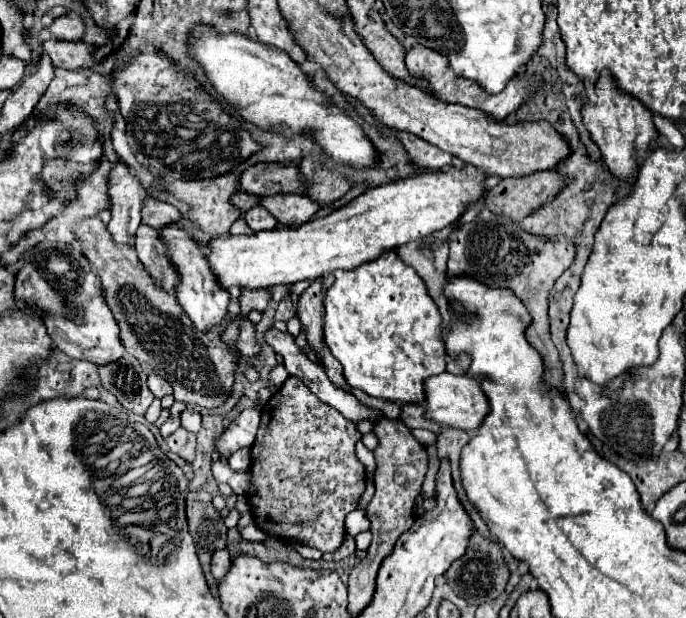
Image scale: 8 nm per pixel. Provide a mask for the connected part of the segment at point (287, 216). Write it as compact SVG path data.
M272 194L260 198L260 204L286 226L300 226L318 212L318 204L302 194Z

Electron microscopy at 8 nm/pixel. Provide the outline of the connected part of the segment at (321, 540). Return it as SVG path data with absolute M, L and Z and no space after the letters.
M290 376L282 388L264 404L262 424L258 428L256 442L252 444L252 490L248 492L248 504L254 524L280 540L290 540L316 548L320 552L336 552L346 536L344 518L358 506L358 500L366 484L366 468L354 454L354 444L362 434L354 422L346 420L334 408L322 404L296 376Z

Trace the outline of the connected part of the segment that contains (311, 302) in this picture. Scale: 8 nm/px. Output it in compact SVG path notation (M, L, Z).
M318 278L300 296L296 318L302 324L302 332L306 334L310 348L320 356L330 380L334 380L334 384L338 384L338 388L342 388L344 392L350 392L352 388L346 384L346 376L342 376L340 362L334 360L334 356L330 354L330 350L326 348L326 342L322 338L322 316L324 316L324 302L322 300L324 300L322 278Z

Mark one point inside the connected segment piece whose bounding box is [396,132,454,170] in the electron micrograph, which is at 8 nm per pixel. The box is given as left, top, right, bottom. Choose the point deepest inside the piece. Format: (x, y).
(422, 153)

